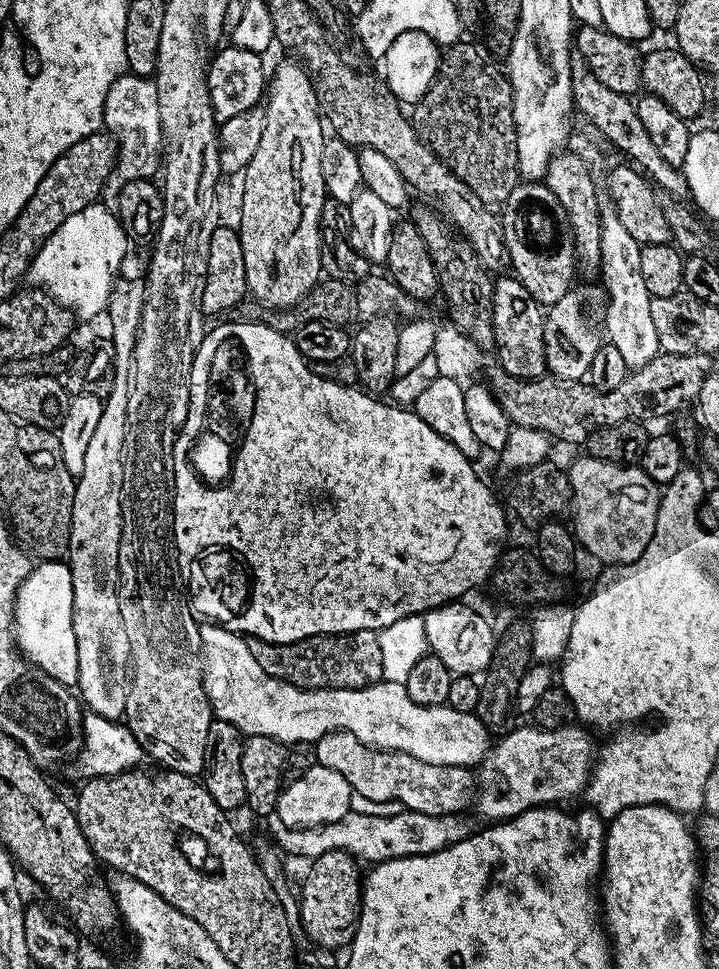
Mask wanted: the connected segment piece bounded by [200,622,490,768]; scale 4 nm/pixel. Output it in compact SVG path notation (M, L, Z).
M211 622L200 624L200 655L204 666L204 689L213 717L230 722L245 737L269 736L285 746L291 746L321 740L327 732L349 732L363 744L383 748L385 752L405 752L434 766L459 768L479 765L488 755L490 733L475 712L454 710L443 704L422 706L406 694L403 684L383 679L368 688L295 688L278 678L270 678L270 674L254 662L254 654L250 654L245 637Z

